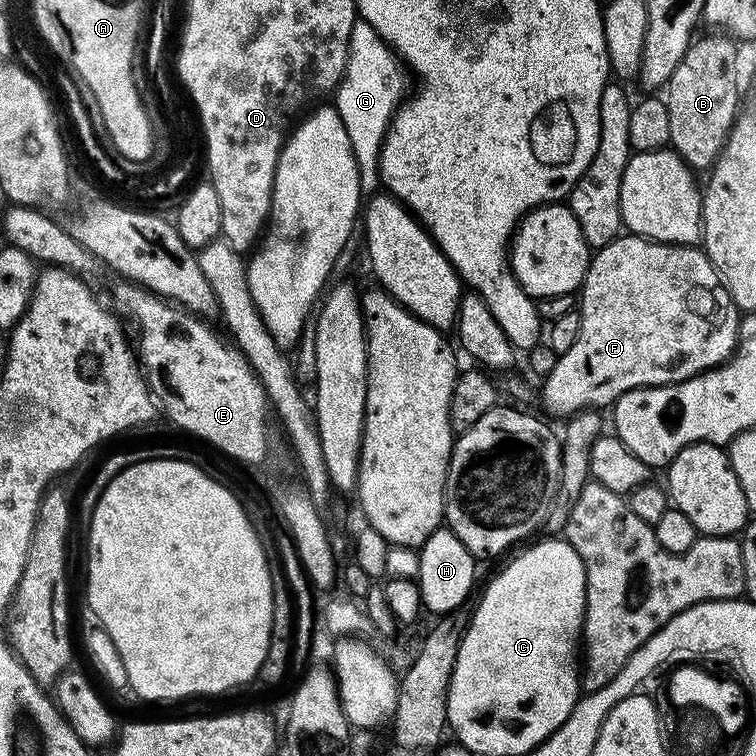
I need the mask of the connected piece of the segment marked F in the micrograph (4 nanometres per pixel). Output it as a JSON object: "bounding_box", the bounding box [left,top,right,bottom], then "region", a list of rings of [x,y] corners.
{"bounding_box":[540,234,741,418],"region":[[[621,234],[614,242],[599,249],[589,259],[588,272],[584,276],[582,291],[578,296],[578,311],[580,314],[578,338],[574,338],[574,346],[570,346],[570,350],[557,355],[554,370],[550,370],[550,374],[543,377],[544,389],[540,392],[541,398],[544,399],[545,410],[561,418],[567,418],[574,412],[604,410],[607,404],[608,407],[615,405],[618,397],[635,388],[656,388],[659,384],[677,384],[683,380],[700,376],[703,372],[708,372],[712,368],[717,368],[719,364],[727,362],[732,353],[736,351],[736,342],[740,339],[741,313],[736,303],[733,302],[732,295],[724,289],[720,275],[717,274],[716,267],[708,261],[707,254],[696,246],[661,244],[659,240],[650,240],[643,236]]]}

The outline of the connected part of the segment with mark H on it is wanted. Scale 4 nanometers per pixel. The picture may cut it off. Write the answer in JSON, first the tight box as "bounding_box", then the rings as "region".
{"bounding_box":[414,526,477,617],"region":[[[447,526],[436,528],[434,534],[430,534],[430,538],[426,538],[426,542],[420,545],[418,555],[418,568],[414,579],[420,587],[421,605],[427,611],[429,608],[436,612],[437,617],[461,611],[476,584],[477,557],[472,556],[466,546],[462,546],[458,534],[454,534]]]}

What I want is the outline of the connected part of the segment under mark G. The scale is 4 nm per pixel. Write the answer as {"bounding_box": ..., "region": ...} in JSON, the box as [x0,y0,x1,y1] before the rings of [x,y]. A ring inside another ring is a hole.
{"bounding_box":[334,19,409,194],"region":[[[357,19],[356,25],[350,30],[350,42],[348,43],[348,65],[344,67],[344,77],[341,78],[340,84],[336,87],[334,93],[334,107],[336,113],[342,118],[342,126],[346,126],[346,134],[350,134],[350,146],[354,150],[354,162],[358,166],[360,171],[360,191],[364,194],[372,194],[377,191],[378,188],[378,161],[380,158],[380,147],[384,141],[384,135],[388,133],[388,124],[392,121],[392,116],[396,113],[397,108],[400,107],[402,101],[405,99],[406,91],[404,92],[404,87],[407,86],[409,77],[406,75],[405,65],[402,63],[399,56],[380,39],[379,34],[374,31],[367,22],[362,19]]]}

